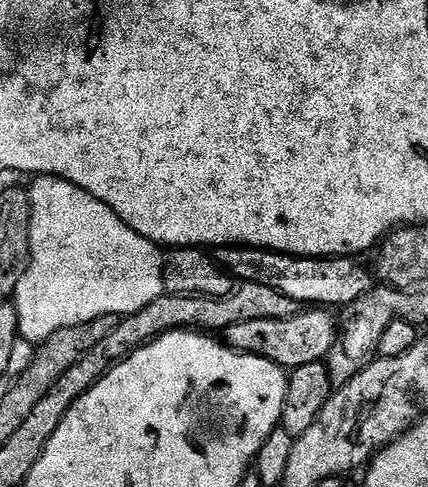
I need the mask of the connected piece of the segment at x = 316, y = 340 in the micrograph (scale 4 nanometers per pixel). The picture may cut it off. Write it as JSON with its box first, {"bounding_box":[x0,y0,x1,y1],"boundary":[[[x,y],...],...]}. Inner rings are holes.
{"bounding_box":[223,307,339,371],"boundary":[[[309,307],[287,319],[250,319],[248,323],[235,323],[223,330],[223,340],[230,349],[235,349],[238,353],[253,353],[267,359],[272,365],[280,365],[282,370],[292,371],[307,367],[307,363],[324,362],[328,358],[339,328],[338,318],[333,318],[329,313],[332,312],[325,307]]]}

